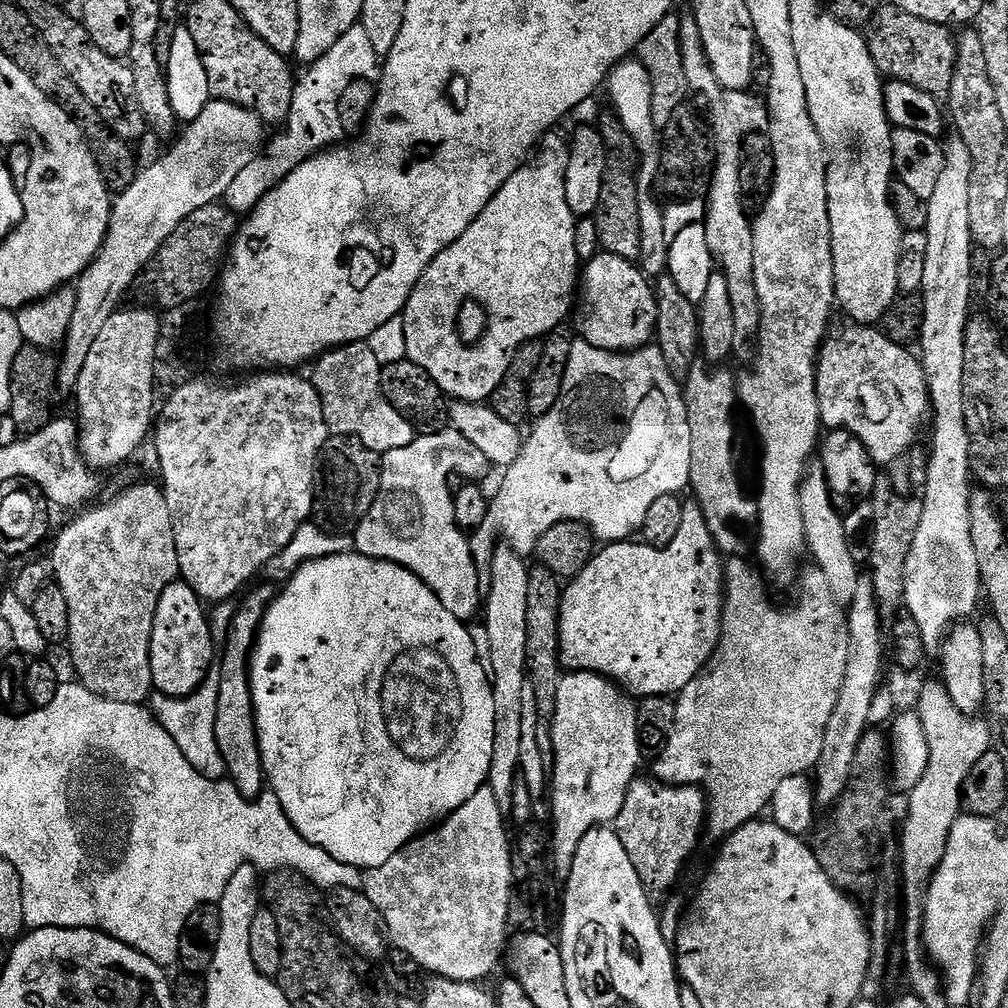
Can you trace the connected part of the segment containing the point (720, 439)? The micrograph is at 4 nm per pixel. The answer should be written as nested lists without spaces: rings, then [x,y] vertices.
[[[696,366],[692,369],[688,379],[683,381],[682,391],[684,393],[684,401],[686,402],[686,410],[688,411],[688,421],[690,422],[690,442],[692,443],[692,457],[690,458],[690,474],[692,475],[692,482],[690,485],[691,491],[696,491],[694,496],[695,503],[700,505],[702,514],[708,523],[708,529],[714,539],[716,539],[716,546],[724,554],[736,554],[740,549],[740,536],[736,533],[736,524],[748,524],[756,516],[756,504],[747,496],[746,493],[740,489],[740,480],[736,477],[736,456],[732,453],[732,447],[736,444],[736,432],[732,429],[732,411],[736,408],[736,380],[727,372],[727,367],[724,366]]]

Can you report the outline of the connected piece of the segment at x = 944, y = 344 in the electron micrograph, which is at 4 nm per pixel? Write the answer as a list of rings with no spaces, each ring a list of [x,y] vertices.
[[[958,134],[947,137],[944,144],[944,169],[938,178],[938,187],[928,201],[929,246],[926,251],[926,270],[922,277],[922,301],[924,303],[924,320],[918,339],[919,355],[922,357],[925,378],[928,380],[928,396],[931,400],[930,424],[932,422],[932,457],[926,460],[928,481],[924,484],[924,509],[922,522],[918,522],[918,534],[914,534],[914,546],[910,546],[910,554],[906,558],[906,574],[904,575],[903,607],[918,622],[918,630],[922,630],[924,647],[929,653],[939,653],[949,628],[967,621],[968,616],[976,608],[976,603],[982,600],[982,585],[978,570],[978,554],[974,554],[972,527],[970,526],[970,506],[968,498],[970,487],[970,438],[966,430],[964,417],[964,335],[970,319],[968,307],[972,304],[972,231],[970,230],[970,174],[972,159],[970,150],[966,150],[966,142]]]

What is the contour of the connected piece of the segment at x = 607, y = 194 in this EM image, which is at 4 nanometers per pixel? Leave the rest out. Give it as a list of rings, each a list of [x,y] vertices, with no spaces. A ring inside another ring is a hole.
[[[601,115],[598,123],[600,136],[611,161],[608,172],[604,176],[602,198],[598,202],[593,220],[599,238],[599,247],[608,253],[626,258],[633,262],[639,261],[640,248],[640,218],[639,218],[639,188],[638,172],[632,169],[632,160],[638,156],[638,149],[632,137],[629,136],[615,115]]]

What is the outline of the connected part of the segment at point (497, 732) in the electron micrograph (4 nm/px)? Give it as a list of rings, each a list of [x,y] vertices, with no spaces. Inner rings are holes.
[[[504,542],[493,547],[492,561],[486,573],[486,599],[482,604],[482,623],[490,638],[490,666],[488,674],[494,694],[494,758],[490,758],[490,774],[487,787],[494,790],[494,798],[503,810],[510,809],[510,794],[514,788],[514,778],[520,771],[522,754],[522,686],[526,682],[528,663],[526,662],[526,590],[530,571],[525,557],[512,549],[511,543]]]

